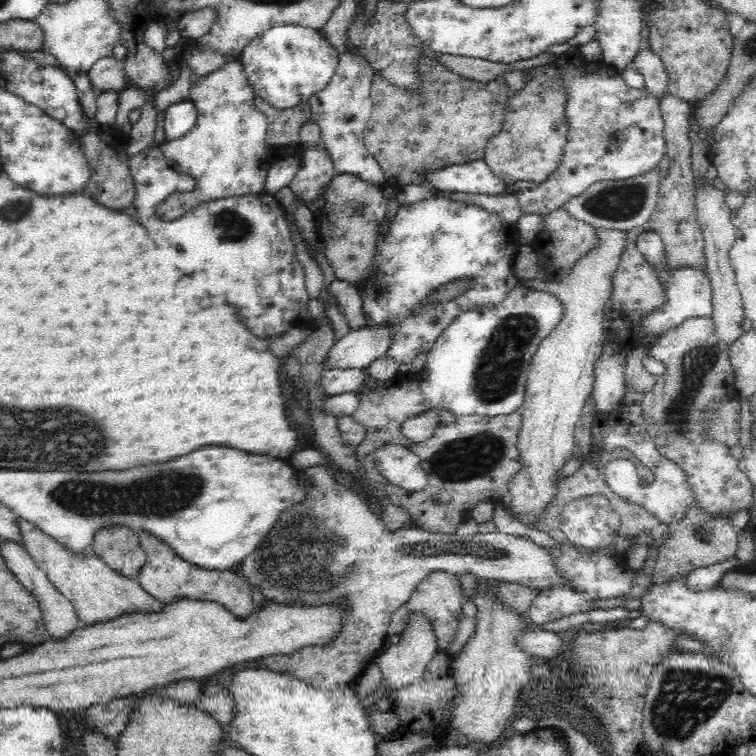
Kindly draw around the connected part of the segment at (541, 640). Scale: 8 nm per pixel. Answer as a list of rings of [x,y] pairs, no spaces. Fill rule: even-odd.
[[[540,627],[532,628],[530,634],[524,634],[520,638],[520,647],[532,656],[544,658],[558,658],[564,652],[563,640],[557,633]]]

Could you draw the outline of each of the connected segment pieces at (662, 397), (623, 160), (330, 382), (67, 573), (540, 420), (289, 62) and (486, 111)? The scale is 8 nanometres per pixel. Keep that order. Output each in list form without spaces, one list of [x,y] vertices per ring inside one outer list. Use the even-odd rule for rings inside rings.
[[[710,316],[688,318],[680,326],[659,335],[652,345],[647,345],[646,352],[650,358],[666,365],[666,372],[656,377],[654,386],[644,395],[641,412],[643,423],[649,435],[656,443],[657,450],[664,458],[676,463],[688,476],[693,496],[698,501],[698,508],[710,516],[729,520],[735,511],[750,509],[753,506],[752,485],[748,477],[740,471],[738,462],[730,455],[730,449],[724,444],[704,439],[702,412],[709,408],[718,408],[722,396],[727,392],[730,381],[735,379],[735,372],[730,364],[729,346],[719,342],[714,321]]]
[[[603,61],[593,64],[593,72],[578,76],[564,75],[566,88],[565,118],[567,118],[568,142],[565,144],[564,158],[557,170],[541,182],[521,180],[507,187],[507,192],[518,199],[524,214],[549,215],[564,206],[572,197],[582,194],[598,180],[624,180],[652,172],[662,166],[667,151],[664,138],[664,119],[659,100],[645,89],[634,89]]]
[[[323,368],[321,389],[329,396],[357,392],[366,379],[364,368]]]
[[[16,515],[22,545],[36,565],[46,574],[50,583],[66,597],[74,607],[81,624],[95,624],[123,616],[126,612],[159,612],[162,604],[150,596],[134,578],[112,571],[91,549],[82,554],[72,552],[58,544],[52,537],[41,532],[34,524]]]
[[[597,229],[600,246],[592,248],[577,260],[571,270],[571,275],[560,279],[560,282],[546,283],[542,280],[519,280],[519,284],[530,290],[545,290],[551,292],[563,308],[563,317],[557,327],[540,343],[533,356],[527,378],[526,394],[522,406],[517,410],[520,415],[520,429],[516,449],[519,452],[520,469],[512,476],[508,484],[507,506],[508,514],[526,527],[538,529],[538,523],[544,520],[548,505],[552,504],[558,490],[558,484],[563,479],[560,475],[562,468],[572,457],[576,421],[580,418],[586,397],[592,392],[595,364],[599,347],[606,339],[604,324],[604,308],[610,297],[613,275],[620,263],[620,254],[626,248],[626,232],[620,229]]]
[[[276,25],[250,42],[238,59],[248,84],[274,108],[284,110],[304,103],[329,83],[339,64],[339,53],[319,30],[300,25]]]
[[[435,57],[418,62],[419,76],[423,89],[407,92],[374,74],[372,77],[373,109],[363,134],[363,141],[369,154],[378,162],[384,173],[384,185],[400,188],[410,183],[422,183],[422,173],[438,171],[456,164],[467,164],[482,160],[488,141],[501,132],[506,104],[512,96],[525,88],[528,75],[522,71],[503,73],[490,83],[479,84],[462,77],[444,67]]]

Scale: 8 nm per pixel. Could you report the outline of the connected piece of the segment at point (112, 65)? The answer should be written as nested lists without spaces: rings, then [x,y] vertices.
[[[112,56],[98,59],[87,73],[96,96],[110,91],[122,92],[130,86],[123,61]]]

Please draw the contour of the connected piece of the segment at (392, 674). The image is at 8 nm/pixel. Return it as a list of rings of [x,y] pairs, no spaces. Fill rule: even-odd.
[[[422,613],[412,615],[405,629],[401,632],[402,638],[396,645],[392,645],[387,651],[381,652],[374,661],[381,668],[383,679],[386,680],[386,698],[393,702],[395,692],[422,678],[424,668],[432,660],[438,650],[437,639],[432,624],[428,623]]]

